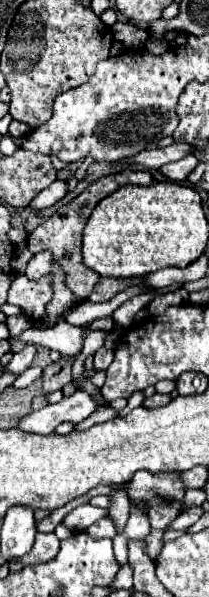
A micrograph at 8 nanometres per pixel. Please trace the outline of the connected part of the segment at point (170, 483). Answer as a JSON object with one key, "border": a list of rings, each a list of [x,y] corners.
{"border":[[[137,471],[127,485],[127,493],[131,501],[149,503],[149,521],[153,531],[145,543],[149,557],[155,560],[163,547],[161,539],[165,527],[181,513],[181,499],[185,491],[179,481],[179,473],[153,475],[149,471]]]}

